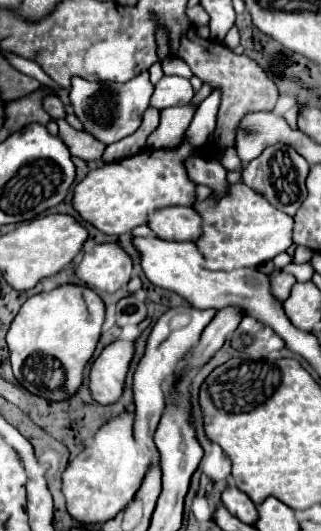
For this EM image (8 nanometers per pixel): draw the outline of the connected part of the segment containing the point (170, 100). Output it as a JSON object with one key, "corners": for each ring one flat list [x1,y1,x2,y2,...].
{"corners":[[163,77,155,85,155,93,151,97,151,105,157,111,163,111,167,107,187,105,193,99,193,95,195,95,195,91,193,91,189,79,183,79,183,77]]}

